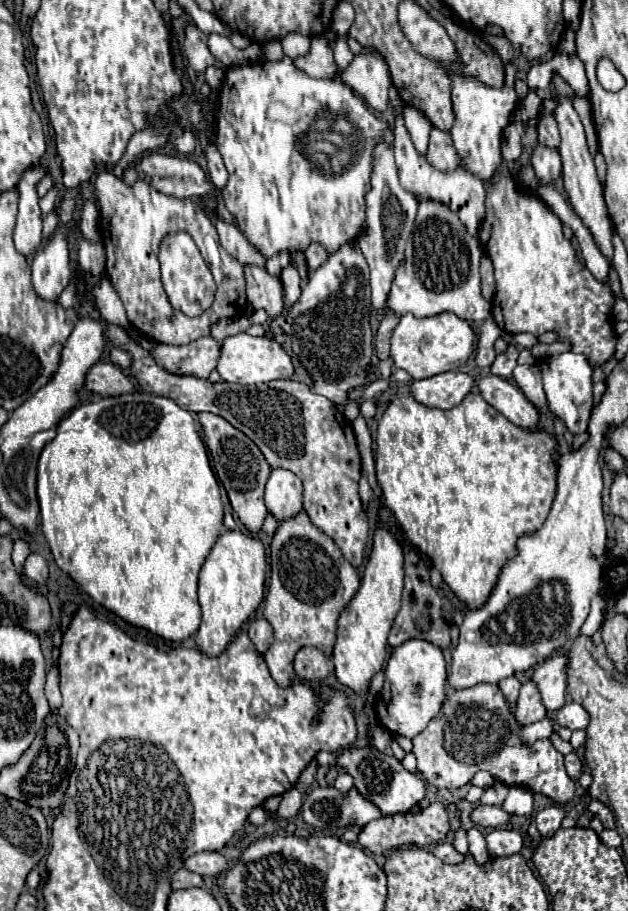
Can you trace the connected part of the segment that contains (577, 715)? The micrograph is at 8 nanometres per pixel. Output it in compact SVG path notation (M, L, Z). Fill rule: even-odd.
M567 703L557 711L557 723L571 731L585 729L589 723L589 715L579 703Z

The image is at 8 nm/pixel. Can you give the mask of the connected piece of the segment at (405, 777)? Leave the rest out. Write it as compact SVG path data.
M343 747L339 751L319 751L315 763L319 767L341 767L345 773L349 773L355 781L357 791L367 801L377 805L383 815L407 813L413 805L417 805L425 797L425 783L419 775L409 773L393 755L371 751L371 747L357 747L357 749Z

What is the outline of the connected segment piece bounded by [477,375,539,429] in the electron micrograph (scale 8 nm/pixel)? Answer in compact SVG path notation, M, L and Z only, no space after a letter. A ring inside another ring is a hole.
M487 375L487 377L481 377L477 385L483 399L499 413L503 413L511 423L523 429L533 429L535 425L539 425L537 409L527 401L523 391L519 391L519 387L515 387L507 379Z

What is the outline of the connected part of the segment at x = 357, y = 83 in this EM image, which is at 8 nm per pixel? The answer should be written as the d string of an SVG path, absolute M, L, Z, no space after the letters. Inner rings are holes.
M357 55L357 57L353 57L353 61L347 65L347 69L339 71L341 83L345 83L345 85L351 87L353 91L357 91L375 111L385 111L385 109L387 109L387 89L389 89L387 77L389 77L387 63L385 63L379 55Z

